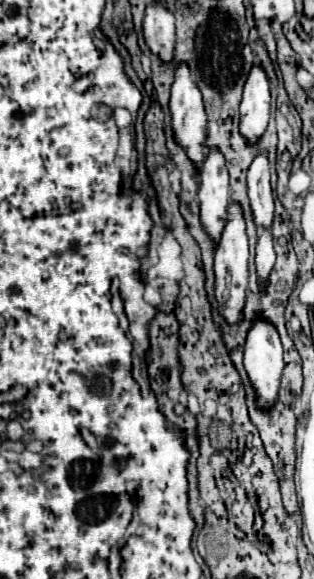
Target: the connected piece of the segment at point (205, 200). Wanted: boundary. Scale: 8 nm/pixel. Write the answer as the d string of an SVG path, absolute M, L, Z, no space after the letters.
M209 150L207 160L201 168L199 182L199 204L201 204L201 224L209 234L211 242L217 246L221 232L227 224L227 210L231 206L229 194L229 174L225 170L225 158L217 150Z

